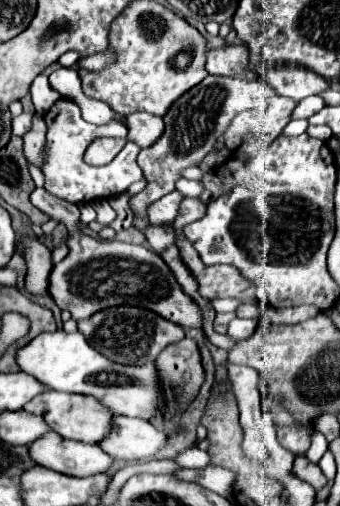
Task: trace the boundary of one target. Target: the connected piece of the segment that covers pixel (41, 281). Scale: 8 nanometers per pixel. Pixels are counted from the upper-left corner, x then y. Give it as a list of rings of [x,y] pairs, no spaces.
[[[26,240],[26,290],[34,296],[50,296],[50,272],[54,268],[52,264],[52,252],[42,246],[38,240]]]

